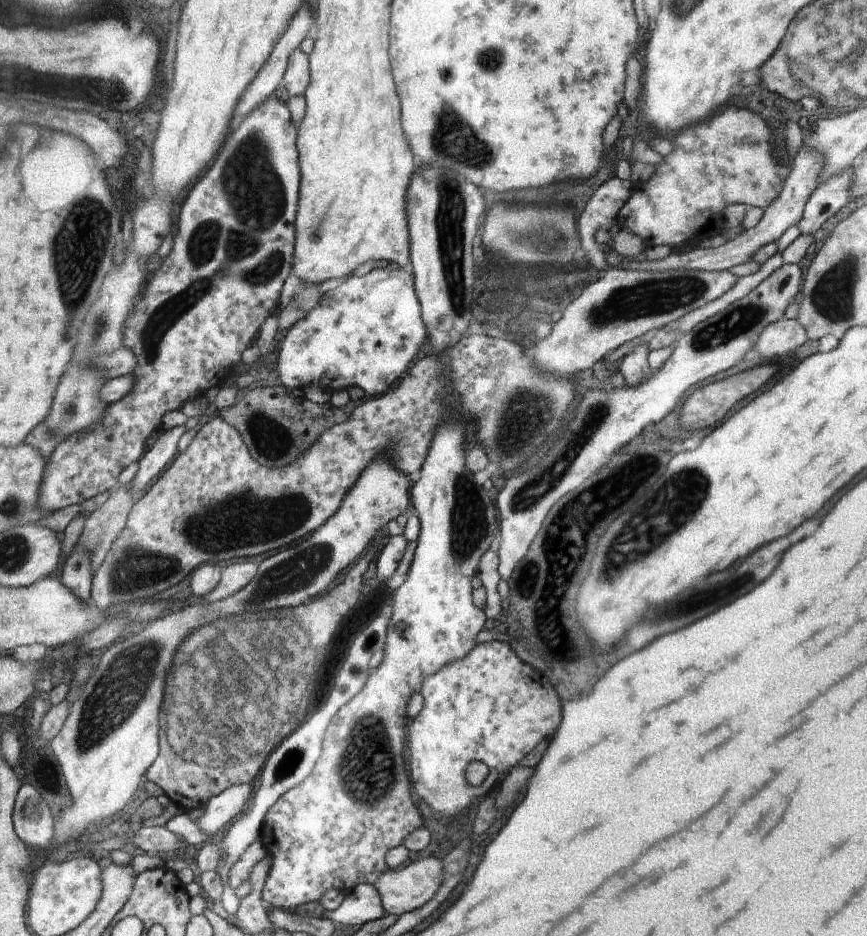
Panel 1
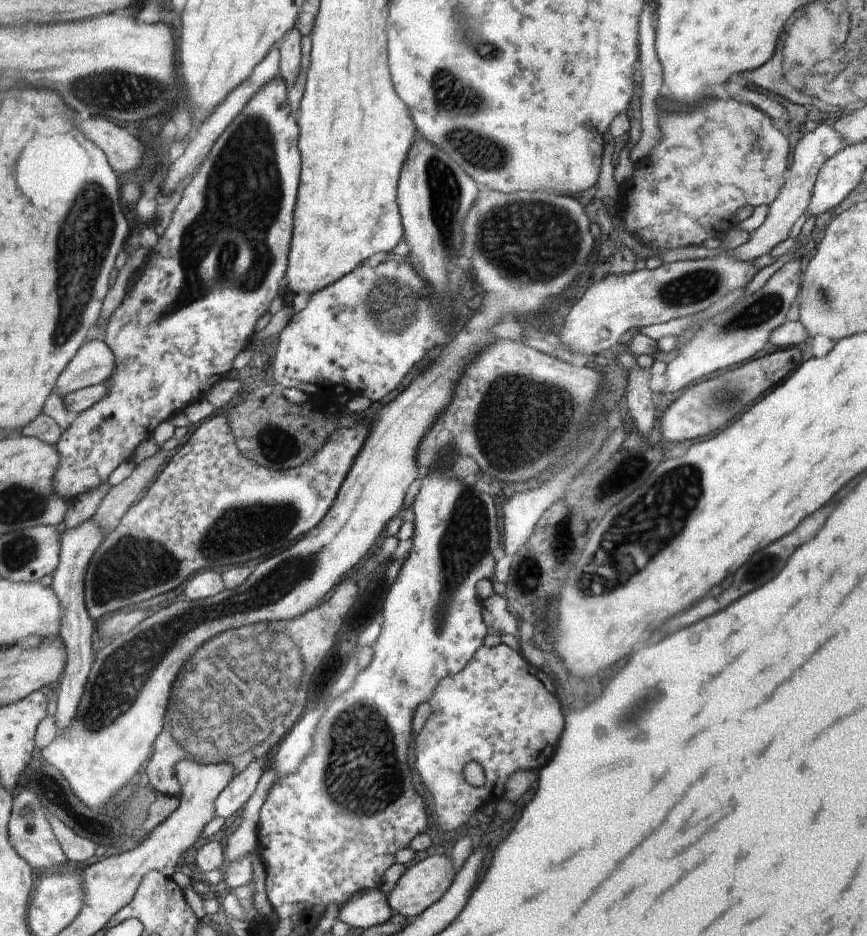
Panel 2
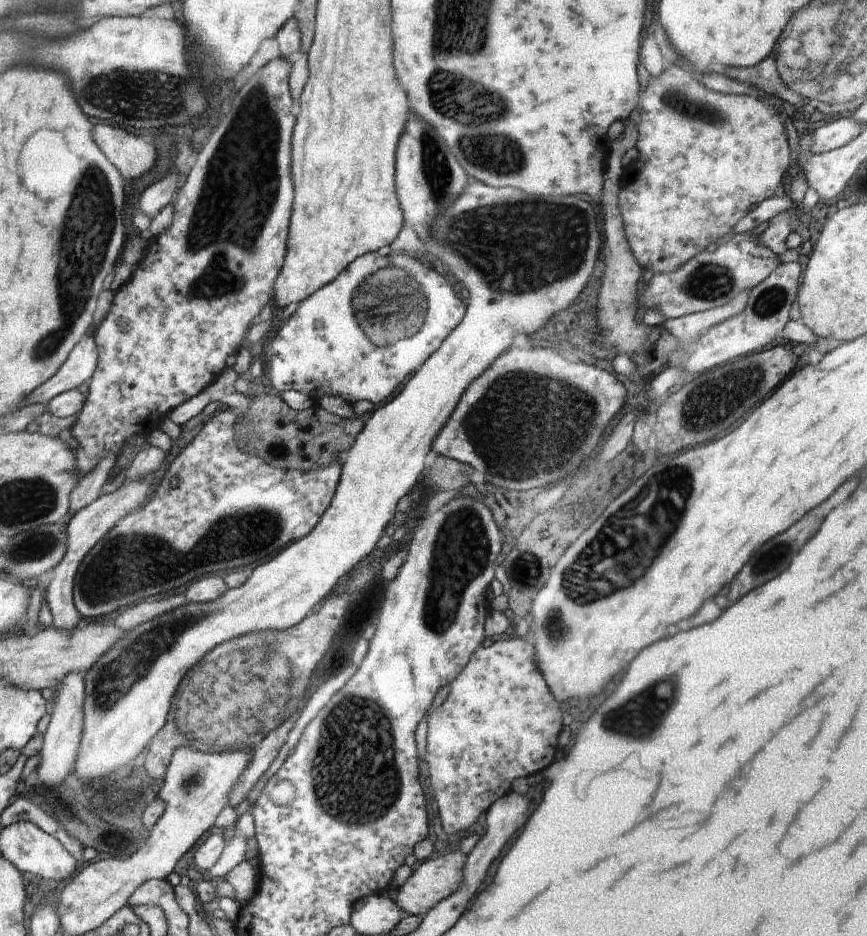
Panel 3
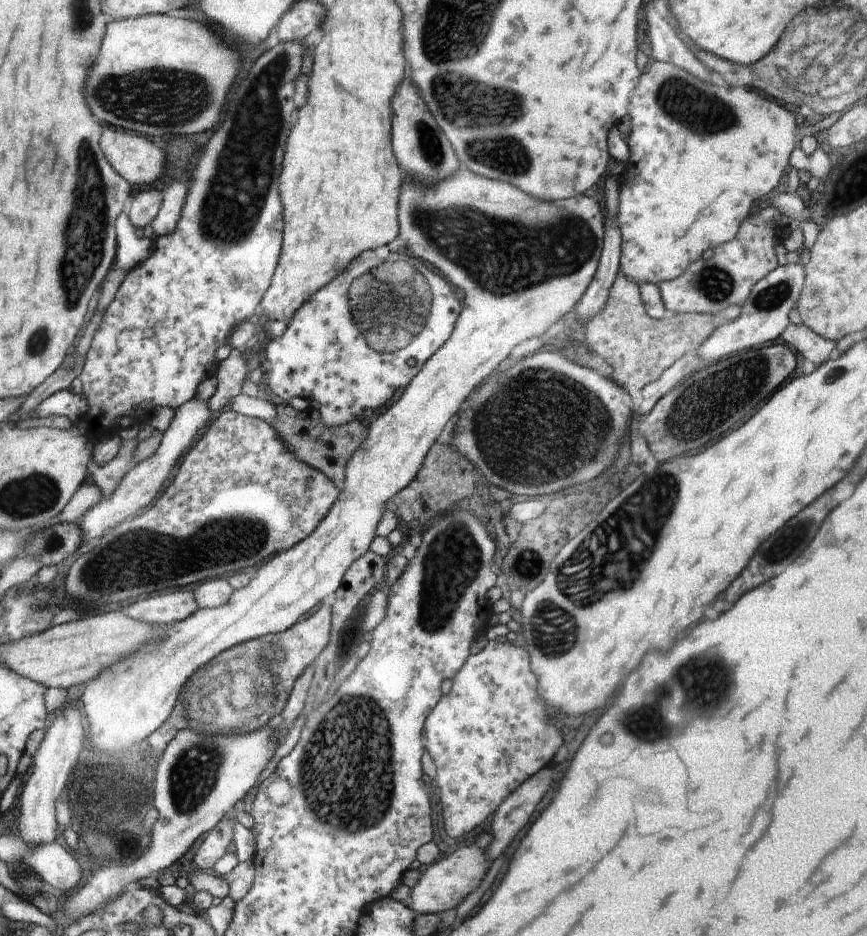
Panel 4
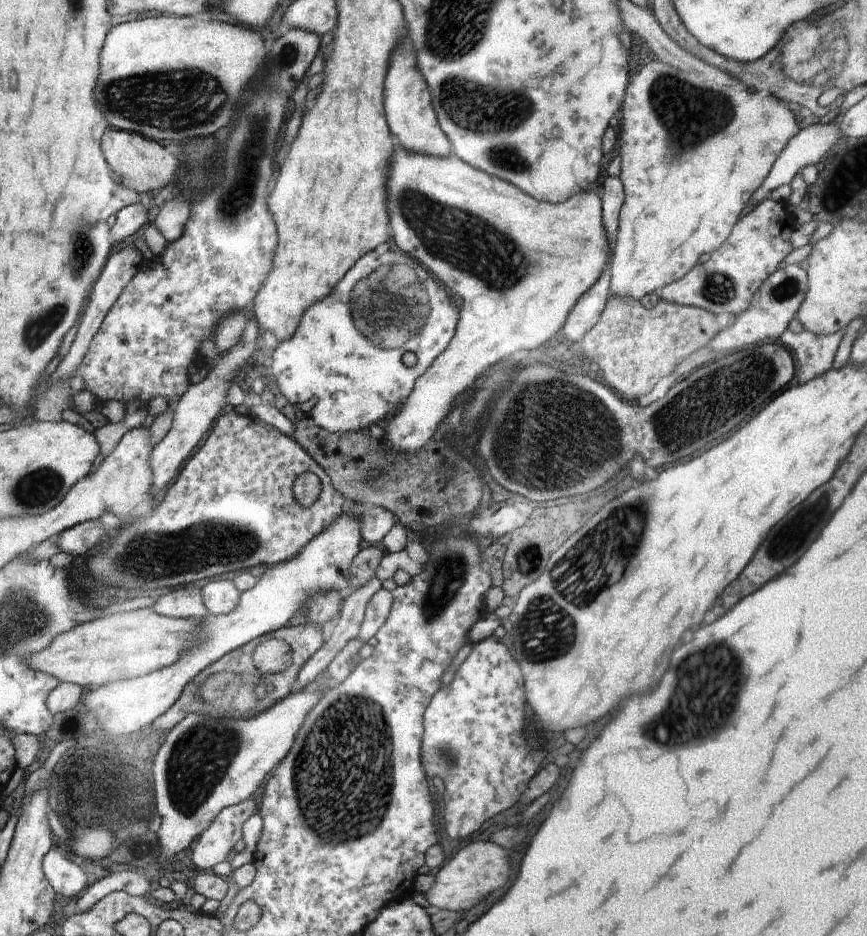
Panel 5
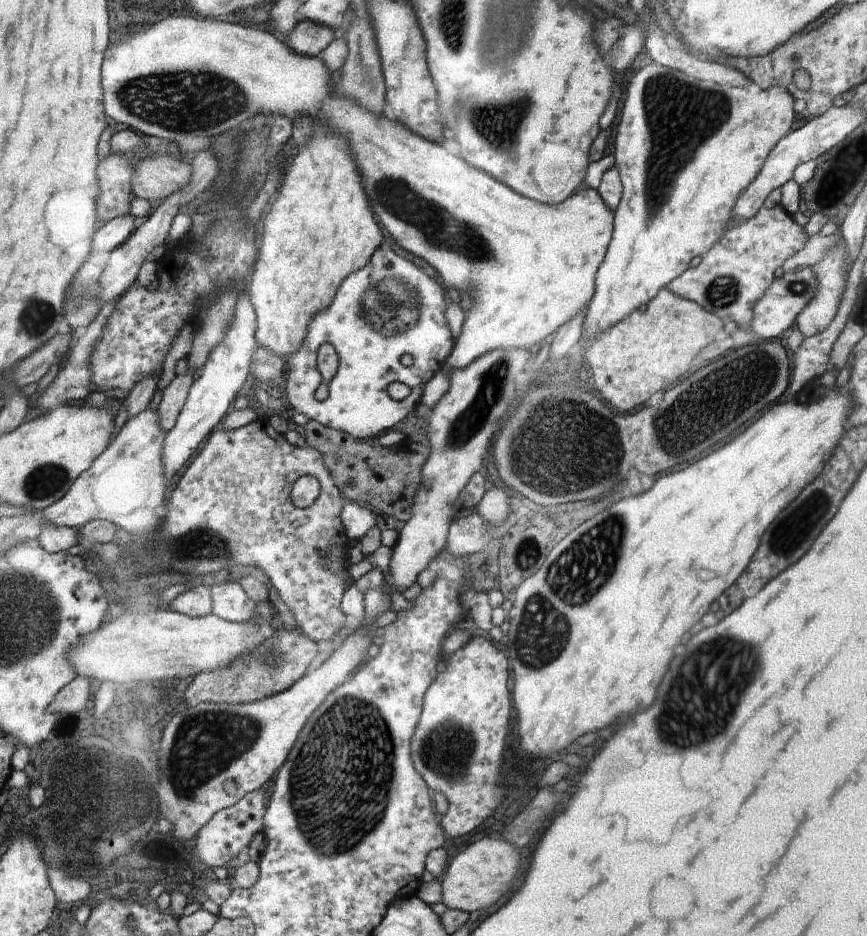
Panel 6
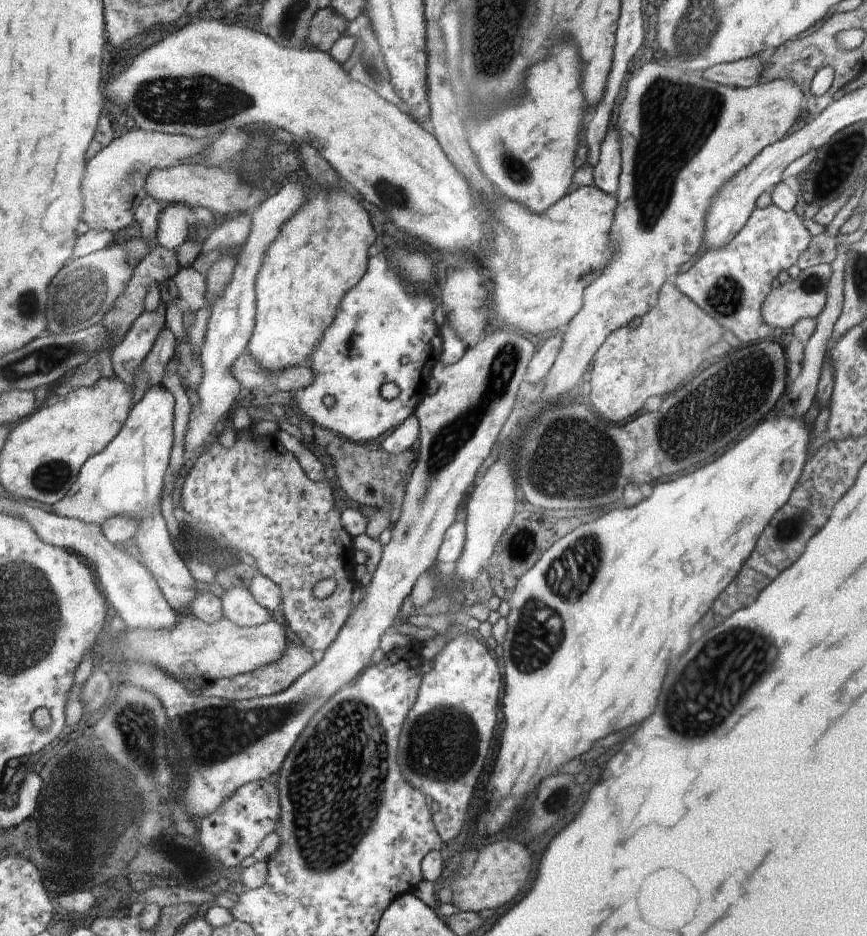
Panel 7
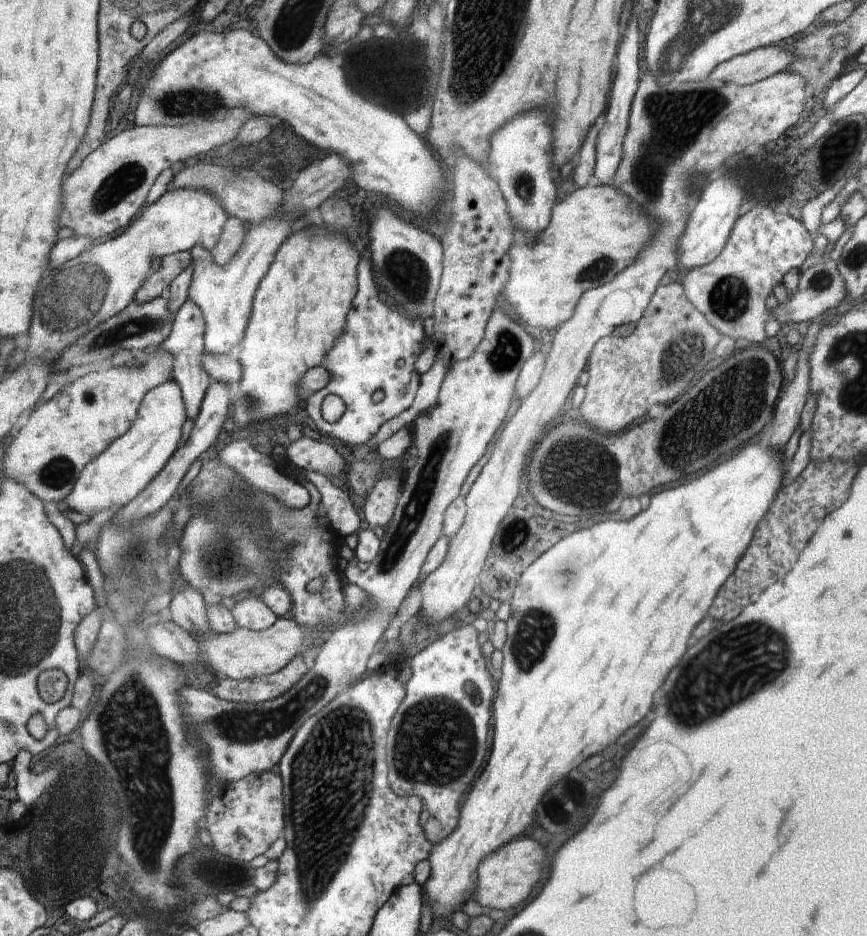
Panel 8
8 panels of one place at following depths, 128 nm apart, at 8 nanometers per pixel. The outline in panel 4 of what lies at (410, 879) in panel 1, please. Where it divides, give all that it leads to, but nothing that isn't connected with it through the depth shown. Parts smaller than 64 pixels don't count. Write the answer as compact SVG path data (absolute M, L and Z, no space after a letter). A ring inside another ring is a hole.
M473 844L461 847L448 857L421 868L422 877L412 888L412 903L408 907L420 915L426 913L440 915L446 911L454 911L470 892L480 886L491 863L485 851Z

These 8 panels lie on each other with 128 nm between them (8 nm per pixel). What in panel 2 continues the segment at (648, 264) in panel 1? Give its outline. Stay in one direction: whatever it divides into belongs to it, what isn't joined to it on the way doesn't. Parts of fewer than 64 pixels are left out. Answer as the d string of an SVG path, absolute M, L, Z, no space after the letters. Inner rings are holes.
M819 124L813 131L806 131L794 148L792 166L787 170L787 177L774 202L769 204L766 220L751 233L750 239L732 250L731 255L743 261L753 261L769 253L777 244L784 242L790 234L794 222L804 214L809 205L816 175L825 160L847 145L845 138L832 126Z

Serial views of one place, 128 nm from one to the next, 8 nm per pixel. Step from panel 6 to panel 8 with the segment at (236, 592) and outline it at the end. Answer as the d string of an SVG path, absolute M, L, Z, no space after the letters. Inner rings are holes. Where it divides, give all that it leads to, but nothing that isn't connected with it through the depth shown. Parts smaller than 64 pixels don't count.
M242 595L231 610L238 627L263 632L274 625L278 617L257 595Z

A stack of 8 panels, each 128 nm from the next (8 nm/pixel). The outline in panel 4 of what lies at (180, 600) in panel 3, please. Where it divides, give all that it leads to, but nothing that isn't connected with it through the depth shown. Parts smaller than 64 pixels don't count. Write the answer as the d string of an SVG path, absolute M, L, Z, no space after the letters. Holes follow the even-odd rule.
M180 590L140 600L122 611L136 620L166 626L183 621L198 609L199 606L193 592Z

